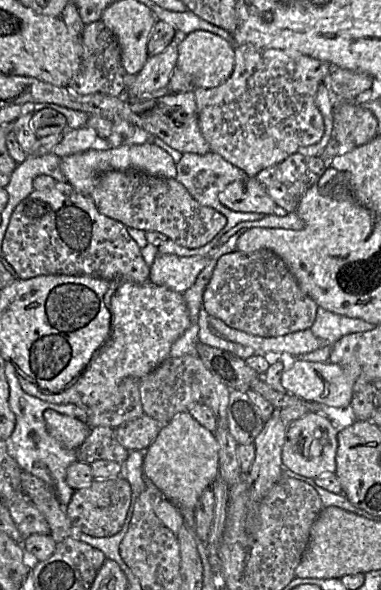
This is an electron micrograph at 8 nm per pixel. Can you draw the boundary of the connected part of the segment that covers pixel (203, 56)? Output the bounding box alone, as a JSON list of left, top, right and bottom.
[178,30,235,88]

